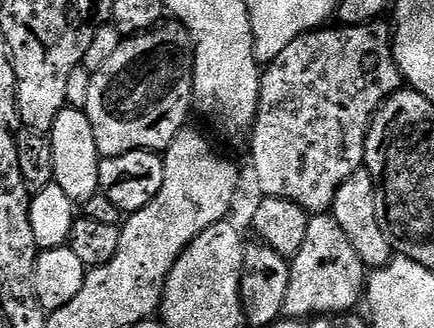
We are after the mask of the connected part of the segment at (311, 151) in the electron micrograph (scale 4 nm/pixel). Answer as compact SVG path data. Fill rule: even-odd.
M385 22L359 26L322 27L304 32L261 74L257 118L253 122L249 152L253 155L253 176L266 197L290 200L310 214L332 209L337 188L365 162L365 139L373 116L388 96L401 91L403 77L393 57L391 28Z

